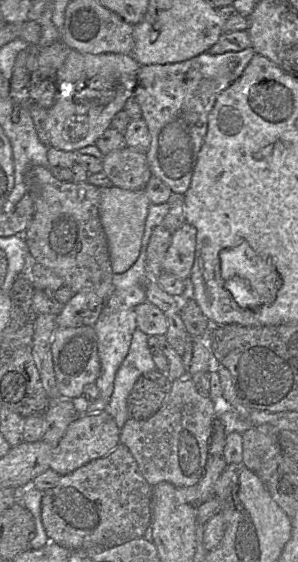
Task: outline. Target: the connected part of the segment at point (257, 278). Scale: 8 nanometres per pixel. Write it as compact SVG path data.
M239 243L223 249L219 253L219 259L224 281L234 277L247 279L255 289L255 294L265 297L265 304L274 301L281 287L281 278L275 266L266 257L258 255L248 244Z

